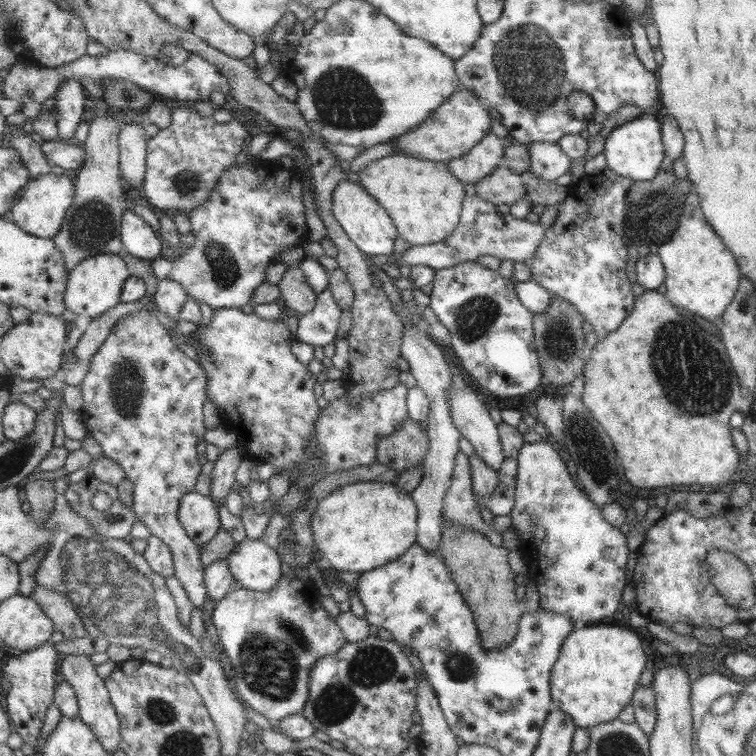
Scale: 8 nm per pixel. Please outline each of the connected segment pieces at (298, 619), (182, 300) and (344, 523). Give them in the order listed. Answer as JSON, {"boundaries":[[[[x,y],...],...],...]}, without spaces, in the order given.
{"boundaries":[[[[289,570],[286,575],[282,577],[281,582],[272,590],[262,592],[250,590],[243,586],[241,589],[234,590],[234,592],[228,594],[228,596],[226,596],[224,600],[219,601],[215,607],[213,622],[220,636],[220,647],[227,652],[233,663],[233,680],[236,680],[236,682],[234,682],[234,689],[237,690],[238,695],[242,696],[252,709],[263,714],[268,719],[274,719],[280,722],[287,716],[304,714],[306,705],[311,697],[312,671],[313,668],[316,667],[318,660],[340,652],[349,643],[344,629],[338,624],[337,617],[330,616],[330,612],[324,608],[322,598],[324,598],[324,596],[320,594],[320,588],[318,588],[312,580],[301,580],[295,576],[293,570]]],[[[170,278],[160,279],[155,297],[159,311],[176,319],[177,322],[182,320],[182,309],[190,300],[189,292],[186,292],[182,284]]],[[[366,481],[346,485],[323,498],[311,527],[328,565],[364,574],[400,559],[419,542],[419,516],[417,501],[405,489],[394,483]]]]}

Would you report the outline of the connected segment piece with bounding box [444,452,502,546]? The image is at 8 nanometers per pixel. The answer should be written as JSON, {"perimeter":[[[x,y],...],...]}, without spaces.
{"perimeter":[[[461,452],[457,458],[457,467],[455,468],[455,473],[453,476],[452,488],[449,488],[447,492],[447,497],[445,500],[444,516],[445,516],[445,526],[446,520],[453,522],[453,524],[463,524],[468,528],[473,528],[482,534],[485,534],[488,540],[496,546],[502,544],[502,535],[497,533],[490,524],[486,524],[484,516],[482,516],[481,508],[484,507],[481,501],[478,501],[478,497],[475,492],[475,482],[473,475],[473,466],[471,461],[471,456]]]}

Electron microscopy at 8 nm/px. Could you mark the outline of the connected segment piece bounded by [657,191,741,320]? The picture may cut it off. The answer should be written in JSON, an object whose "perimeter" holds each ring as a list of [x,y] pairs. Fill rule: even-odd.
{"perimeter":[[[691,191],[686,197],[682,217],[672,238],[660,245],[658,256],[665,268],[666,298],[680,310],[706,320],[723,317],[726,308],[732,303],[741,280],[741,272],[734,255],[714,234],[715,230],[703,215],[699,196]]]}

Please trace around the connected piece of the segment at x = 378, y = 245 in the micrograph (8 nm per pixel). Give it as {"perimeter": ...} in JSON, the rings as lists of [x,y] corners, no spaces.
{"perimeter":[[[346,179],[336,189],[334,195],[334,212],[342,223],[348,236],[368,255],[382,256],[394,254],[396,240],[401,236],[393,216],[380,204],[380,201],[365,187]]]}

